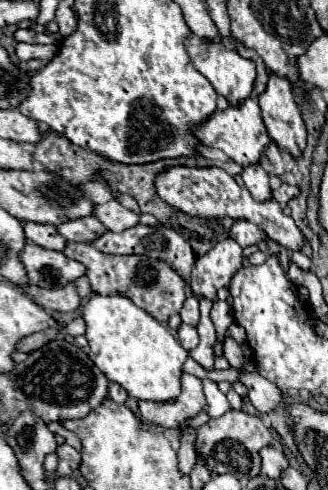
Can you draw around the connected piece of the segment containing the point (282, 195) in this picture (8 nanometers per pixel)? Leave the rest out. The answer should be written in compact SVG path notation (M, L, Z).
M282 184L278 190L272 190L272 198L276 200L276 202L280 202L282 206L292 198L292 196L296 196L298 194L298 188L296 186L290 186L290 184Z

